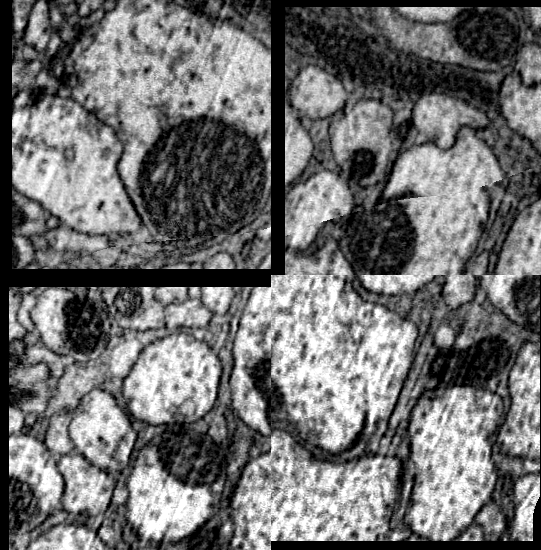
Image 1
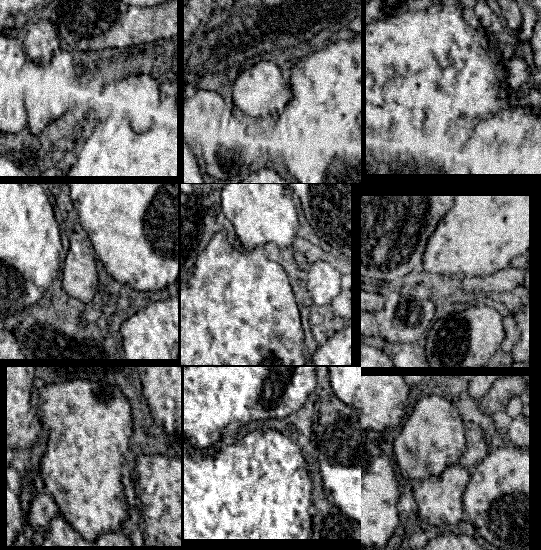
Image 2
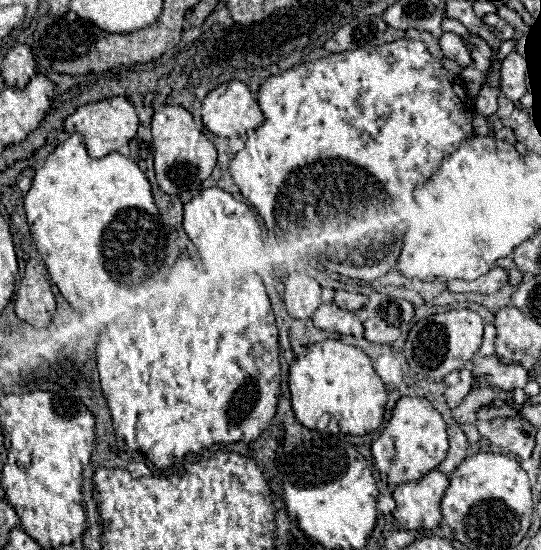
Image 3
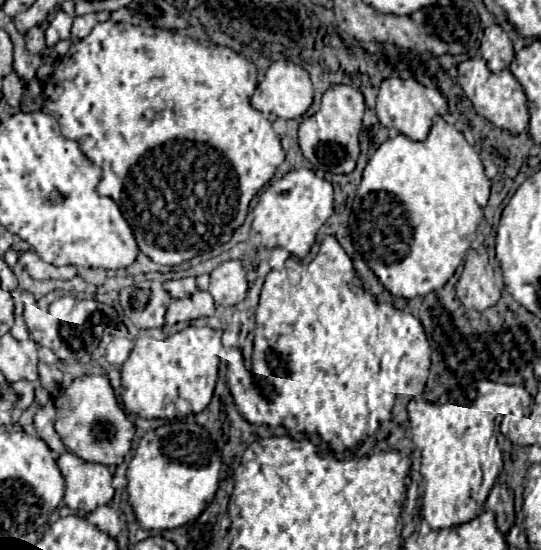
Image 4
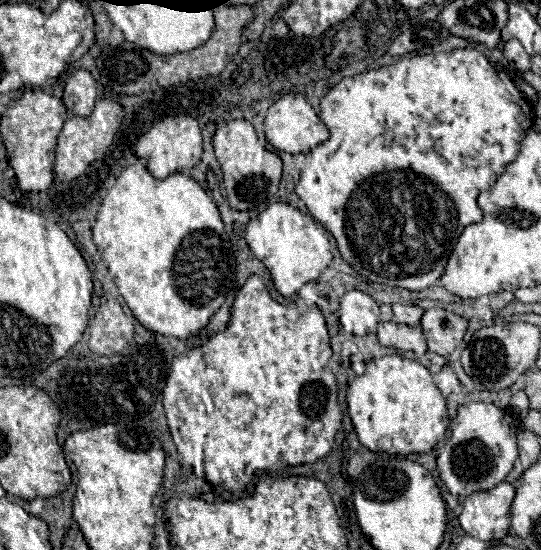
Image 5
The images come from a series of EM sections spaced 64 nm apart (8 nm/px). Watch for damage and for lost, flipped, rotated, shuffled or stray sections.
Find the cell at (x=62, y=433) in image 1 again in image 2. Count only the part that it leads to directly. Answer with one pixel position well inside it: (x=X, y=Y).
(x=477, y=449)

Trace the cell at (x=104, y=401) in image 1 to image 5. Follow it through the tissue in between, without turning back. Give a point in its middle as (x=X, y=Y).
(x=484, y=446)

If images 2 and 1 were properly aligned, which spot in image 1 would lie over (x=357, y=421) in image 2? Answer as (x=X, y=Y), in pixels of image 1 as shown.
(x=189, y=436)

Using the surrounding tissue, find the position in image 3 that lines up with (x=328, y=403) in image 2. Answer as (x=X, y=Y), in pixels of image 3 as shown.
(x=292, y=427)

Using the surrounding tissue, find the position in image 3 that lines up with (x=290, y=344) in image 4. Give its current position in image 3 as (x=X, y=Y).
(x=239, y=355)

